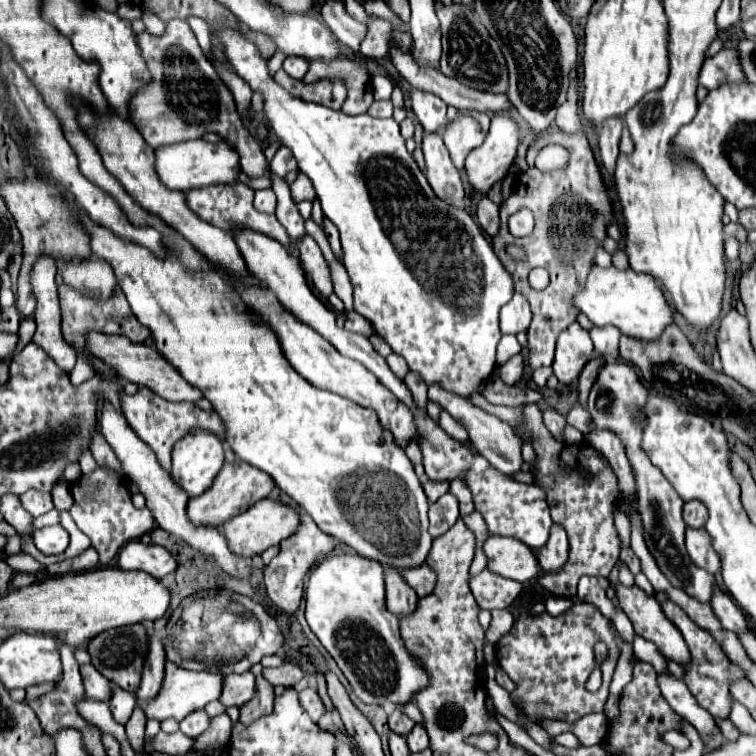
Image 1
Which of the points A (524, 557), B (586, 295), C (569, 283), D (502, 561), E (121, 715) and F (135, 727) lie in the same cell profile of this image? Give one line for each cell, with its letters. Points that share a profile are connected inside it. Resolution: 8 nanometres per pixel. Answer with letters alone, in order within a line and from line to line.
A D
B
C
E
F

